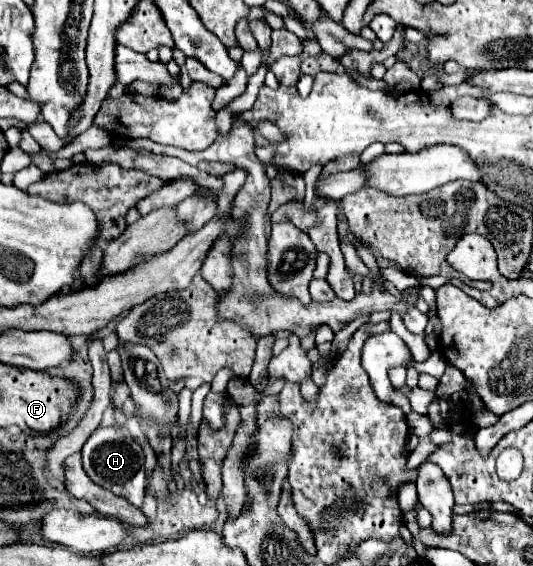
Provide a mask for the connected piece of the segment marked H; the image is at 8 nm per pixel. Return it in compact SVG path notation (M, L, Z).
M116 425L96 427L94 433L88 437L88 441L82 447L82 465L94 483L100 483L104 489L126 497L132 505L142 507L144 487L146 487L144 453L136 441L122 435L120 427L116 427Z

